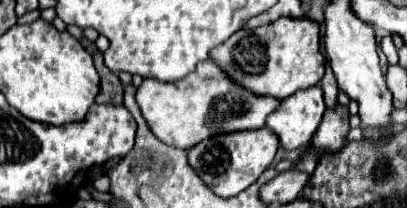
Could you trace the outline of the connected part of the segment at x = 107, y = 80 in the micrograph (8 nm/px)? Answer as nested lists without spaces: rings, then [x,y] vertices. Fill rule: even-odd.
[[[85,37],[79,39],[81,45],[91,53],[93,61],[95,61],[95,69],[101,75],[101,91],[97,95],[97,103],[113,103],[113,105],[121,105],[123,103],[123,85],[119,81],[119,77],[109,71],[103,63],[103,53]]]

